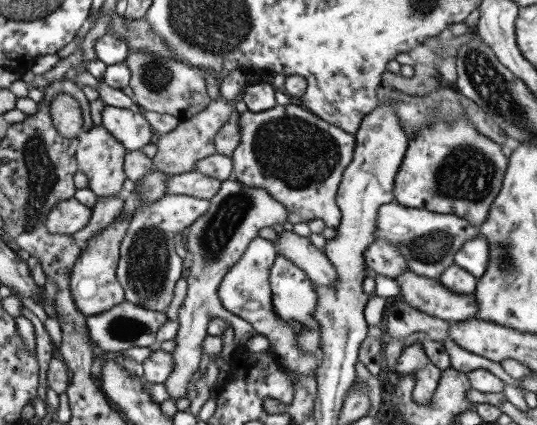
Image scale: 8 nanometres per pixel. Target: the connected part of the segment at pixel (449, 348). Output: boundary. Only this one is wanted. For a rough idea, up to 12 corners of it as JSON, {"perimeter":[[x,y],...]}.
{"perimeter":[[448,337],[440,342],[451,369],[486,369],[507,385],[519,385],[500,363],[465,351]]}

